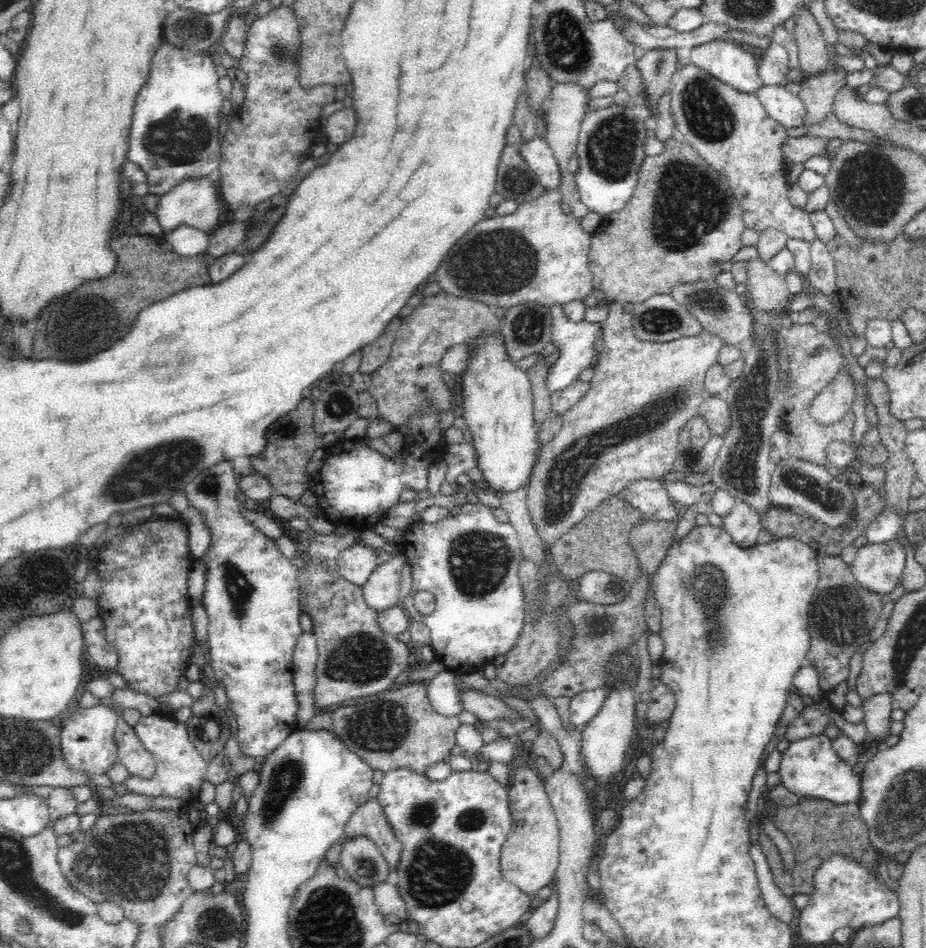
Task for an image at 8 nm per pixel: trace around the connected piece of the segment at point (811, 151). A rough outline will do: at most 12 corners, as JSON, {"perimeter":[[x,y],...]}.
{"perimeter":[[802,135],[784,140],[787,162],[828,155],[828,138]]}

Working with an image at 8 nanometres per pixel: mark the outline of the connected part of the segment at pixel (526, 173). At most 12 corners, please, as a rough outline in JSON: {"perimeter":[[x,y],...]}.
{"perimeter":[[518,143],[500,154],[495,190],[518,204],[545,191]]}

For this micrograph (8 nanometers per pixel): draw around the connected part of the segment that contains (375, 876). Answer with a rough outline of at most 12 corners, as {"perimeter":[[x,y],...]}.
{"perimeter":[[366,836],[346,838],[340,865],[360,886],[388,878],[390,867]]}

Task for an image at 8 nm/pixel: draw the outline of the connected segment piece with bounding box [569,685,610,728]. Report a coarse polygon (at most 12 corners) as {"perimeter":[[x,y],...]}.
{"perimeter":[[610,685],[570,699],[570,722],[583,728],[602,708]]}

